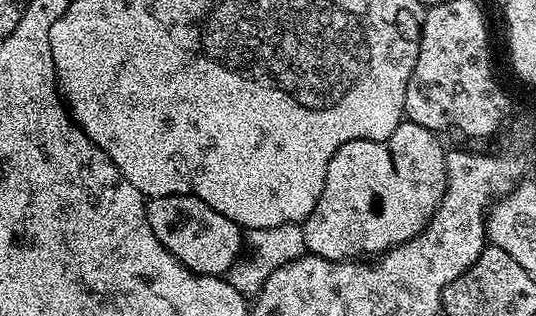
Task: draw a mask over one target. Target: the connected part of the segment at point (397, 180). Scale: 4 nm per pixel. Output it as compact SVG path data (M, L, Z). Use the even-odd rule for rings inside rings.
M400 121L397 129L393 129L393 133L389 133L387 139L381 141L373 141L372 139L354 139L345 145L341 145L337 149L337 153L333 153L333 157L327 166L325 173L325 189L321 189L321 197L317 201L317 205L313 209L313 213L309 213L309 217L303 220L301 226L303 236L305 237L305 245L307 251L317 257L325 257L326 259L346 259L348 261L358 260L360 257L378 257L384 251L393 249L397 245L401 245L405 241L409 241L413 237L417 237L417 233L421 233L425 229L425 225L433 217L433 213L439 208L443 201L443 195L447 191L447 170L445 169L445 157L447 151L445 146L436 132L425 129L416 123L408 123Z

